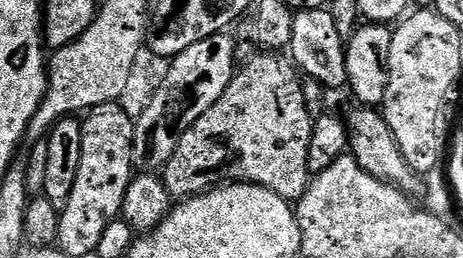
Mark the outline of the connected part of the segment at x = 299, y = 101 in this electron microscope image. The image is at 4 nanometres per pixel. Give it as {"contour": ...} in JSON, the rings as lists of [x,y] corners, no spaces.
{"contour":[[[272,53],[258,54],[260,55],[252,58],[245,66],[243,64],[237,70],[226,89],[226,93],[222,93],[222,97],[218,97],[218,101],[214,105],[210,105],[210,109],[206,109],[206,113],[202,113],[202,117],[198,117],[198,121],[194,121],[194,125],[190,125],[190,129],[186,129],[186,133],[182,133],[182,137],[178,141],[178,149],[174,149],[170,161],[162,168],[164,184],[173,200],[183,201],[191,199],[193,195],[200,195],[203,191],[211,191],[214,187],[229,183],[253,183],[259,187],[270,189],[274,193],[278,193],[278,197],[289,201],[298,200],[302,197],[302,193],[306,193],[310,178],[306,157],[308,156],[310,137],[312,136],[313,112],[308,112],[308,103],[304,100],[304,87],[300,84],[300,79],[296,76],[295,69],[286,65],[280,59],[282,58],[281,56]]]}

